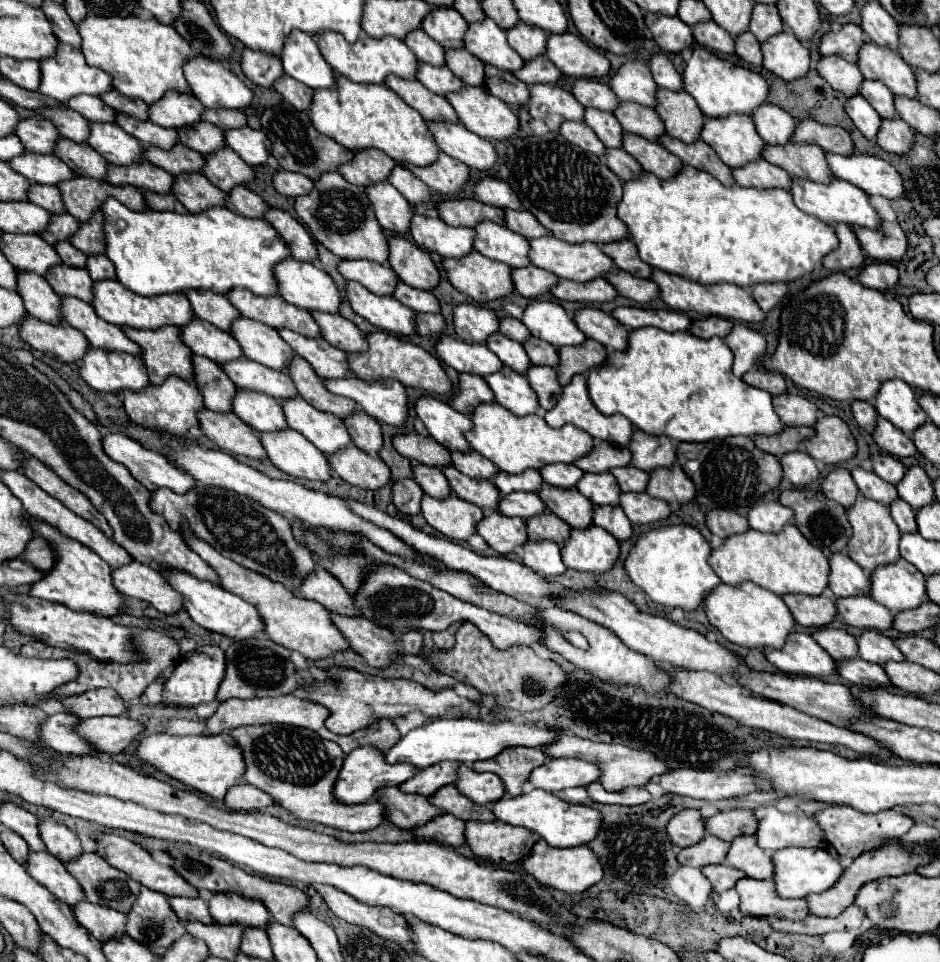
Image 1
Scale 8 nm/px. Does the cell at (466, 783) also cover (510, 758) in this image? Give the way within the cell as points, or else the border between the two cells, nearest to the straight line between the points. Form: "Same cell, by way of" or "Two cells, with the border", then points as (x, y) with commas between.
Two cells, with the border (470, 766), (470, 768), (473, 769), (473, 771), (495, 773), (496, 776), (499, 776), (501, 778), (501, 781), (503, 782), (506, 791), (506, 796)

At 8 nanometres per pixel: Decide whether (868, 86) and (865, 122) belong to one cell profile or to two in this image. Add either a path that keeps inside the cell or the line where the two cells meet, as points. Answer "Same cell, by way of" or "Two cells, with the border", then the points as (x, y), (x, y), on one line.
Two cells, with the border (861, 94), (865, 99), (867, 99), (867, 101), (869, 101), (869, 103), (873, 106), (873, 109), (875, 109), (875, 111), (882, 117), (882, 120)

